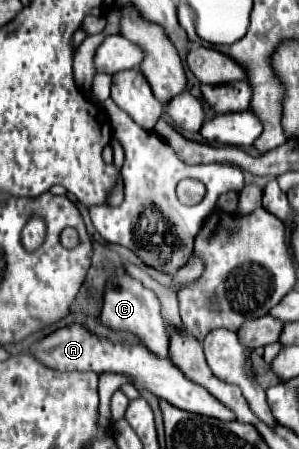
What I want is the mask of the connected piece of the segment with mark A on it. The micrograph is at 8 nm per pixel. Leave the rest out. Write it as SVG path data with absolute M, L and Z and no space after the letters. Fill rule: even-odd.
M70 325L66 329L54 331L52 335L44 337L42 341L38 341L32 347L32 355L36 359L40 359L44 365L48 365L52 369L60 369L60 371L94 371L94 373L110 371L110 373L122 373L122 375L132 377L136 387L150 389L156 397L170 401L178 409L198 413L198 415L204 415L204 417L214 417L214 419L220 419L220 421L234 421L236 419L234 411L228 409L226 405L222 405L216 397L212 397L202 385L186 379L184 373L178 373L178 369L172 365L172 361L168 357L166 359L154 357L140 343L136 343L136 345L112 343L104 337L90 335L80 325Z

